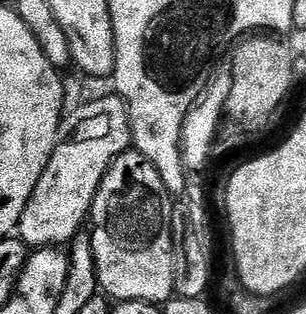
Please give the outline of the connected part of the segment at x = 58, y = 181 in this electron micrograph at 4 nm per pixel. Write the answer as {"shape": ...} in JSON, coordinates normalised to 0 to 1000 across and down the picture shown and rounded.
{"shape":[[[359,296],[346,315],[304,315],[294,328],[245,344],[229,366],[222,357],[203,376],[167,513],[154,513],[154,538],[141,538],[141,564],[127,564],[127,589],[114,589],[114,615],[101,615],[101,640],[88,640],[88,666],[75,666],[75,691],[52,729],[52,745],[85,790],[199,787],[235,774],[239,758],[271,732],[294,694],[304,631],[350,538],[369,522],[376,500],[425,478],[431,452],[422,344],[379,299]]]}

